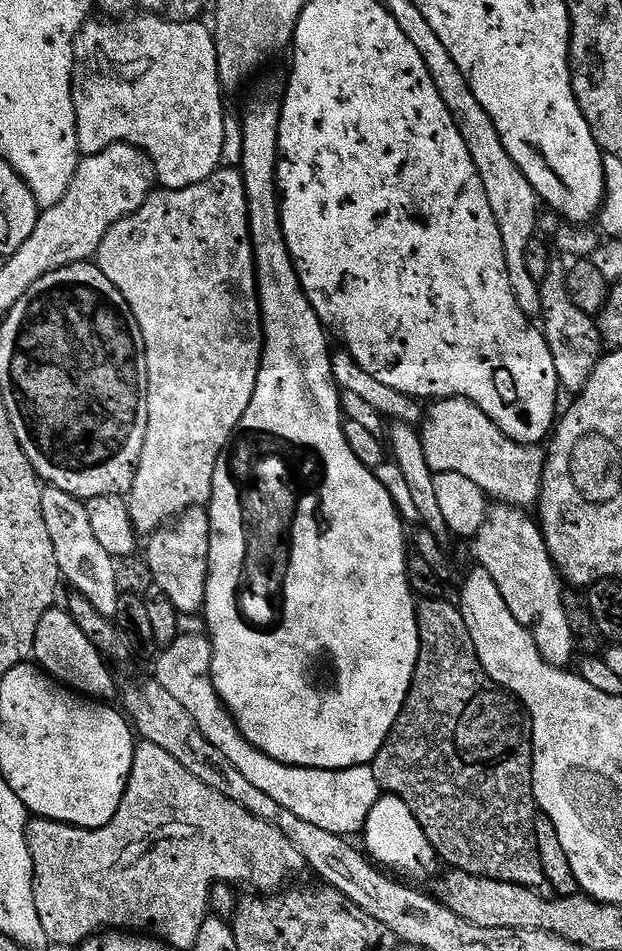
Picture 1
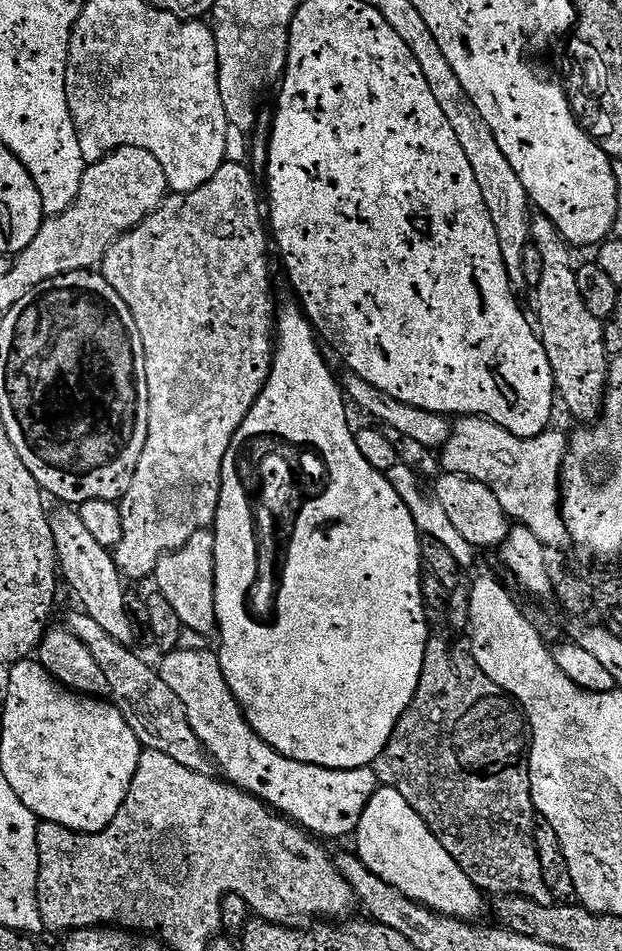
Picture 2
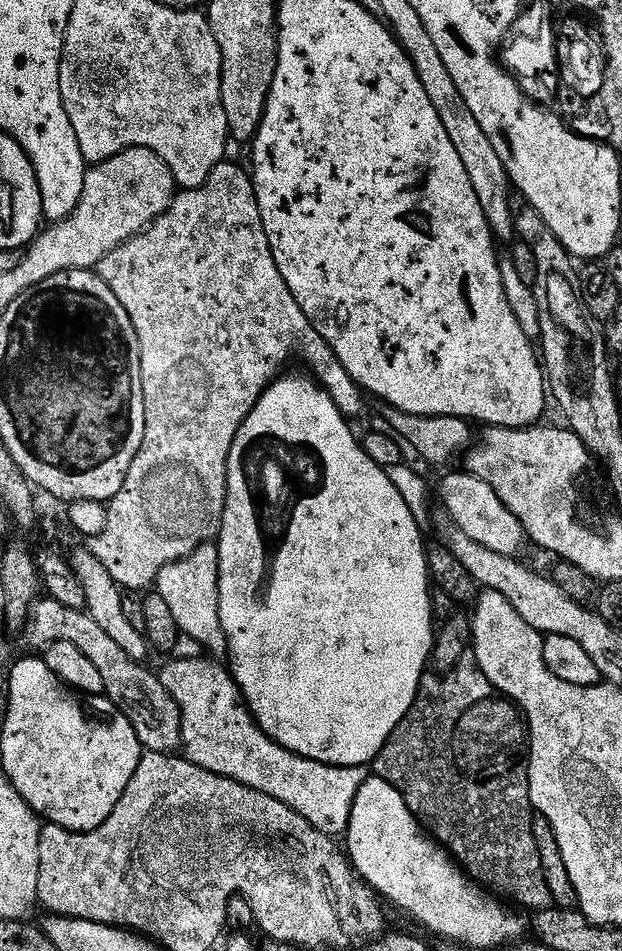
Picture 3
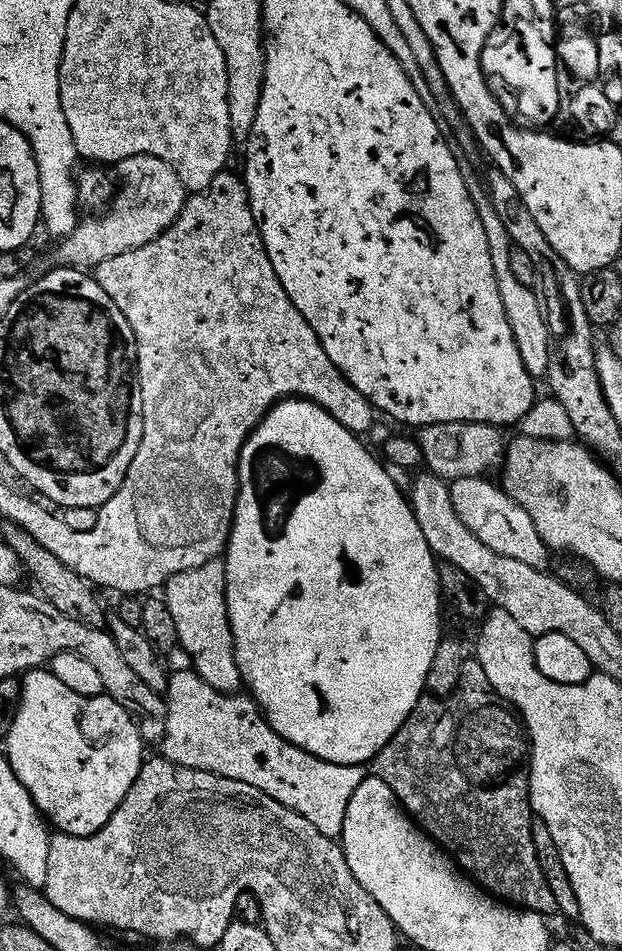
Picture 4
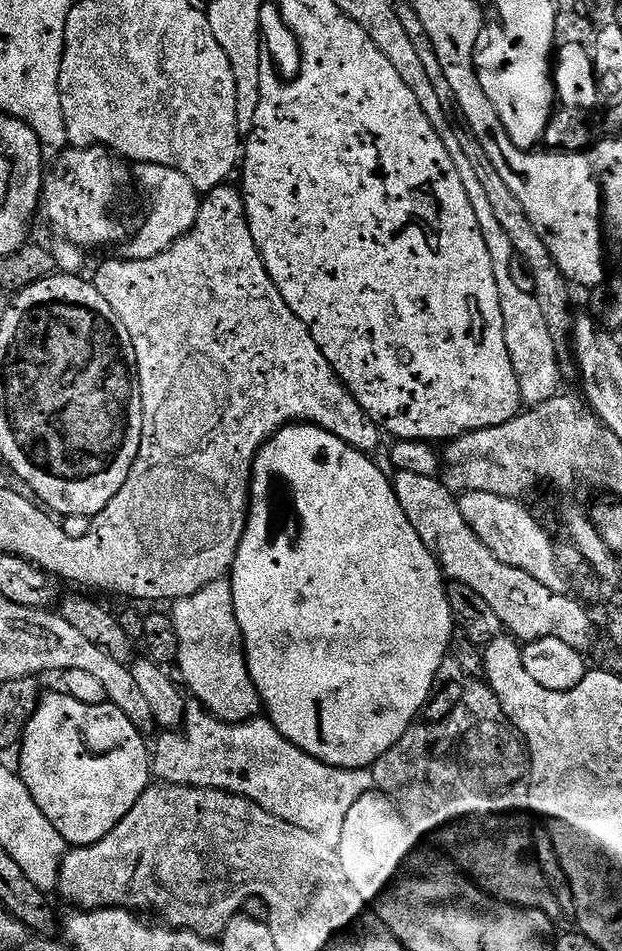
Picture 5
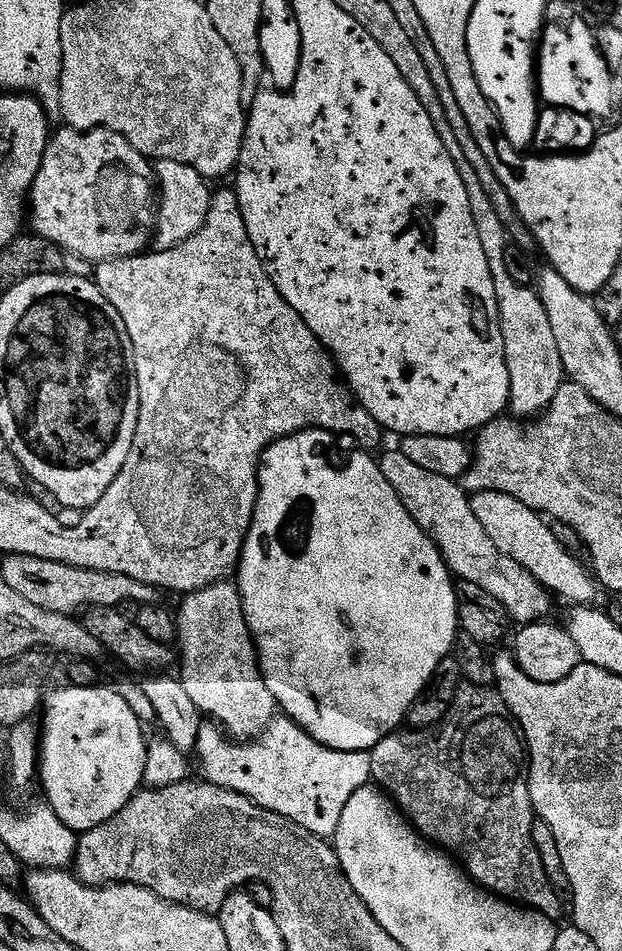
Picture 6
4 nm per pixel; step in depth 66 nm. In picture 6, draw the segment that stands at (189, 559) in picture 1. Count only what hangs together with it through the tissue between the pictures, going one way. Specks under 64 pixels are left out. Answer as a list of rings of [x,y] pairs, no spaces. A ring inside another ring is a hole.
[[[232,582],[211,584],[197,592],[187,593],[181,600],[184,601],[181,602],[180,612],[178,611],[178,615],[176,616],[176,631],[178,633],[178,669],[180,668],[178,679],[184,684],[186,692],[190,694],[191,701],[197,706],[197,710],[200,712],[201,717],[215,722],[219,727],[224,729],[225,733],[227,733],[231,739],[237,742],[251,742],[263,736],[265,730],[268,729],[268,725],[271,724],[278,715],[278,705],[274,698],[274,694],[270,694],[270,686],[266,686],[264,675],[260,669],[260,655],[256,653],[256,643],[252,637],[250,626],[246,622],[246,614],[242,606],[239,587]]]

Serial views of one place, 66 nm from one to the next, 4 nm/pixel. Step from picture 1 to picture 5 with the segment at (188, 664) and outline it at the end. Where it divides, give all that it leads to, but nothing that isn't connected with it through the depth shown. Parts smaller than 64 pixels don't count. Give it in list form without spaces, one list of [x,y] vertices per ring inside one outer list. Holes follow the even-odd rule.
[[[200,702],[189,703],[187,705],[187,708],[186,708],[185,712],[184,712],[184,719],[182,721],[182,730],[168,730],[168,731],[165,731],[163,734],[160,734],[160,735],[164,735],[164,736],[160,736],[160,737],[157,738],[157,740],[156,740],[156,748],[155,748],[155,744],[154,744],[154,751],[151,753],[151,756],[150,756],[150,768],[151,768],[151,771],[153,773],[155,773],[155,775],[156,775],[156,772],[157,772],[157,774],[160,775],[160,776],[157,776],[157,777],[160,777],[161,779],[167,780],[169,783],[193,783],[193,784],[195,784],[197,786],[213,786],[215,788],[226,788],[229,791],[238,792],[241,795],[249,796],[249,797],[251,797],[252,800],[259,801],[259,803],[261,805],[263,805],[264,808],[271,809],[271,811],[273,813],[275,813],[276,816],[281,816],[282,819],[284,819],[284,820],[290,820],[290,821],[294,822],[295,824],[298,824],[298,825],[302,826],[306,830],[310,830],[314,834],[318,834],[322,838],[326,838],[327,840],[331,840],[333,842],[340,841],[340,839],[342,838],[342,826],[346,822],[346,814],[350,814],[350,806],[354,806],[354,802],[358,802],[358,798],[362,798],[362,794],[364,792],[373,791],[374,785],[372,783],[371,771],[369,771],[368,768],[354,768],[354,769],[351,769],[351,768],[341,768],[341,767],[339,767],[337,765],[334,765],[334,764],[327,764],[325,760],[320,760],[320,759],[317,758],[317,756],[312,756],[311,753],[304,752],[303,749],[301,749],[300,747],[297,746],[297,744],[291,744],[290,741],[288,741],[288,739],[285,738],[284,735],[282,735],[277,730],[275,724],[272,723],[271,719],[268,719],[268,718],[263,718],[263,719],[264,720],[248,720],[248,721],[245,722],[245,724],[231,724],[231,722],[228,721],[228,720],[231,720],[231,719],[221,718],[219,715],[217,715],[217,713],[215,711],[211,711],[207,707],[205,707],[204,704],[202,704]]]

